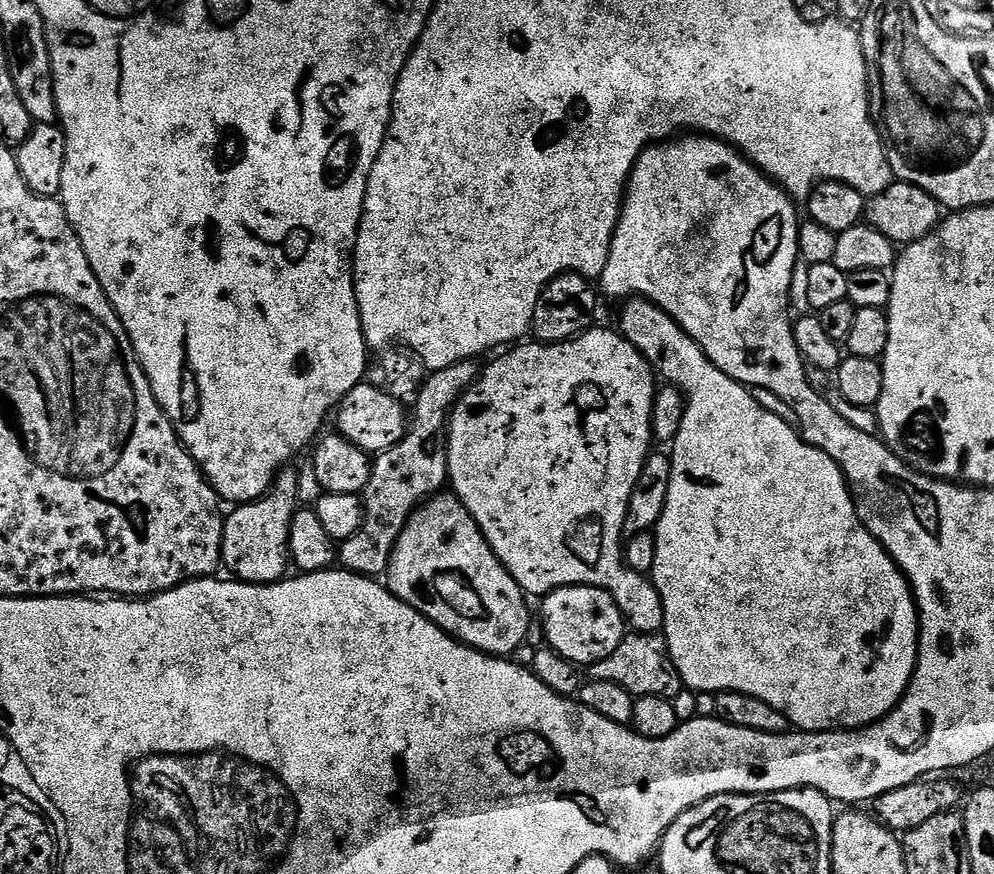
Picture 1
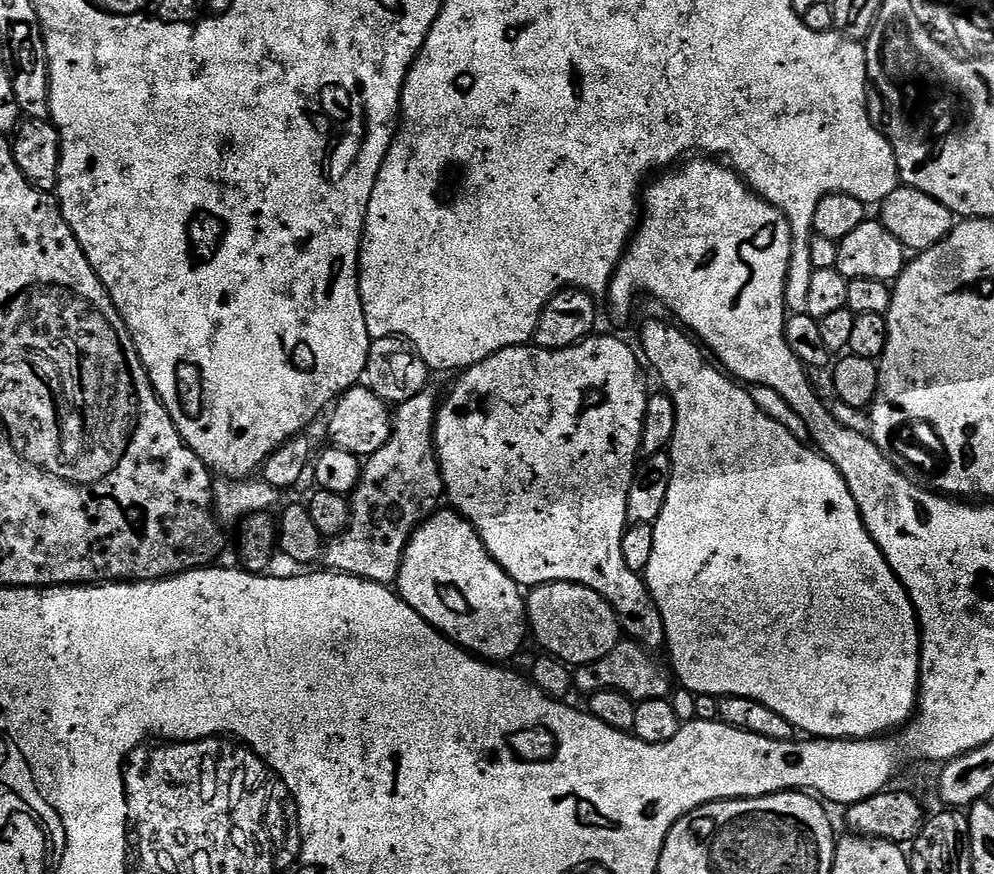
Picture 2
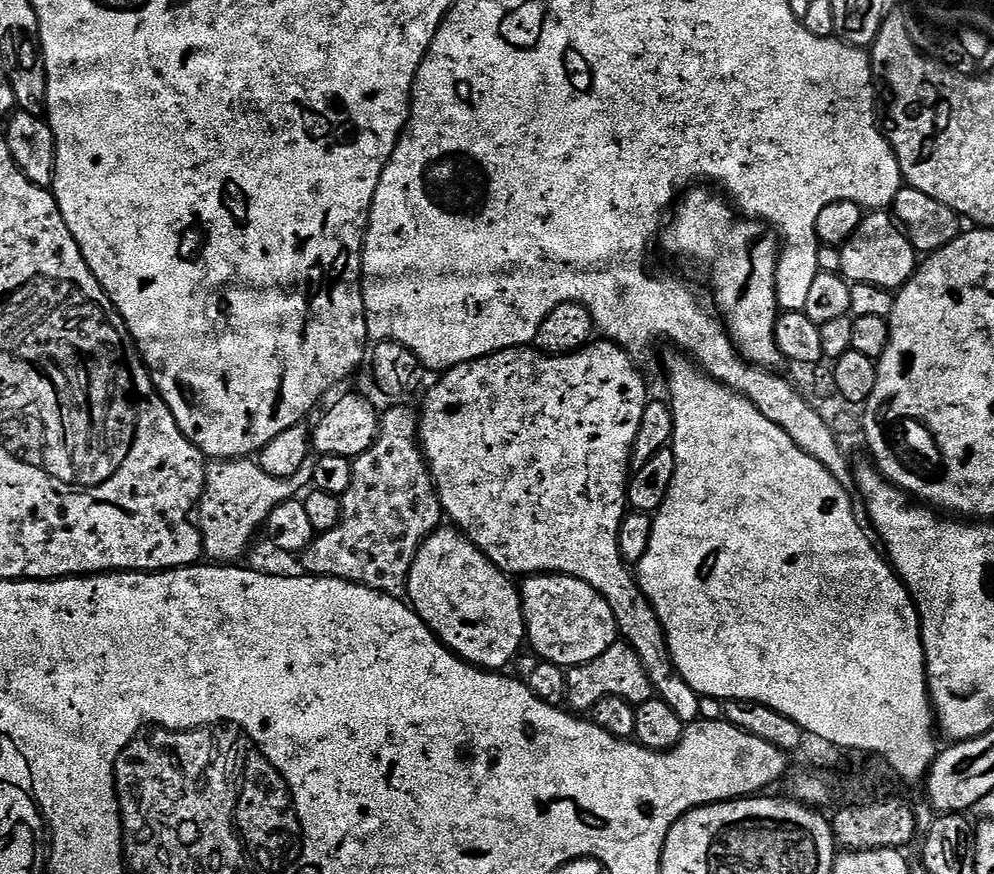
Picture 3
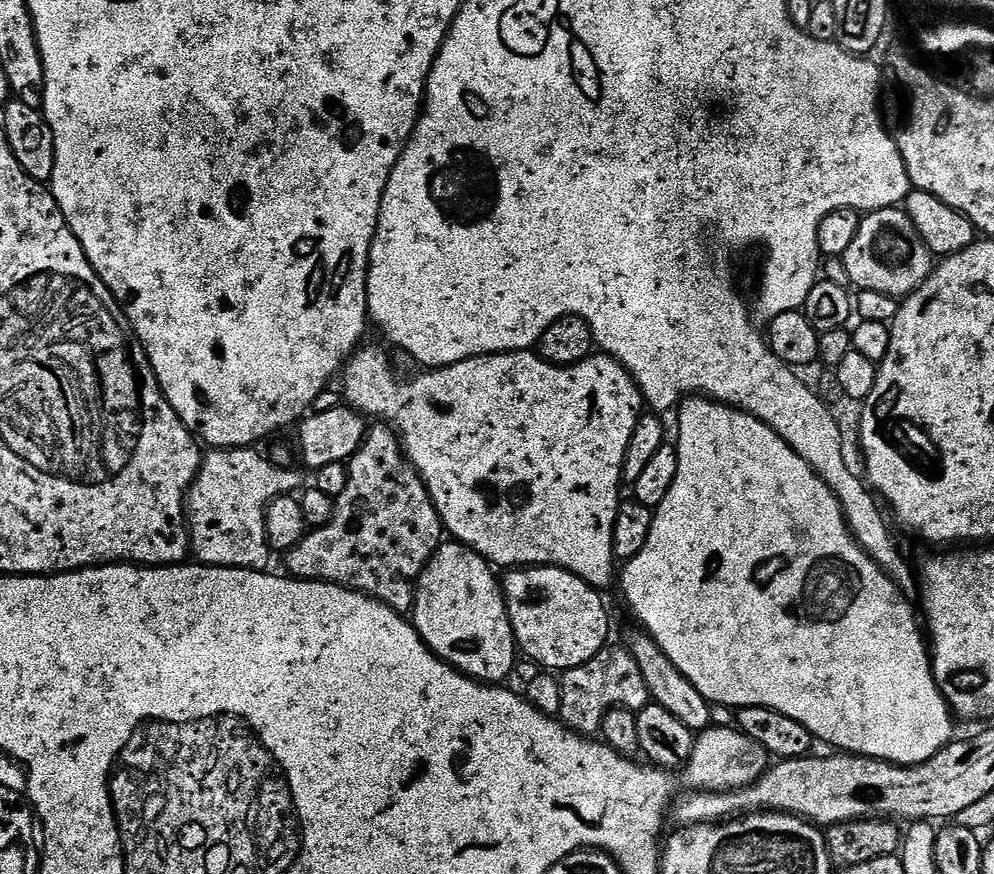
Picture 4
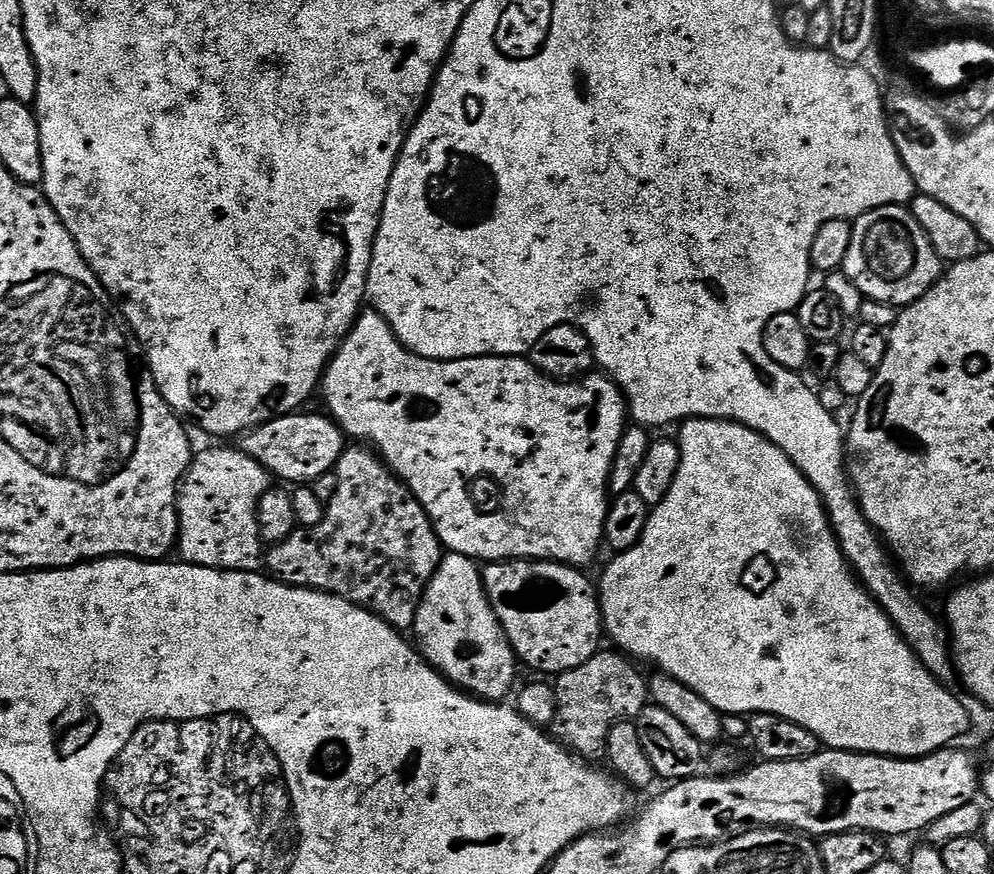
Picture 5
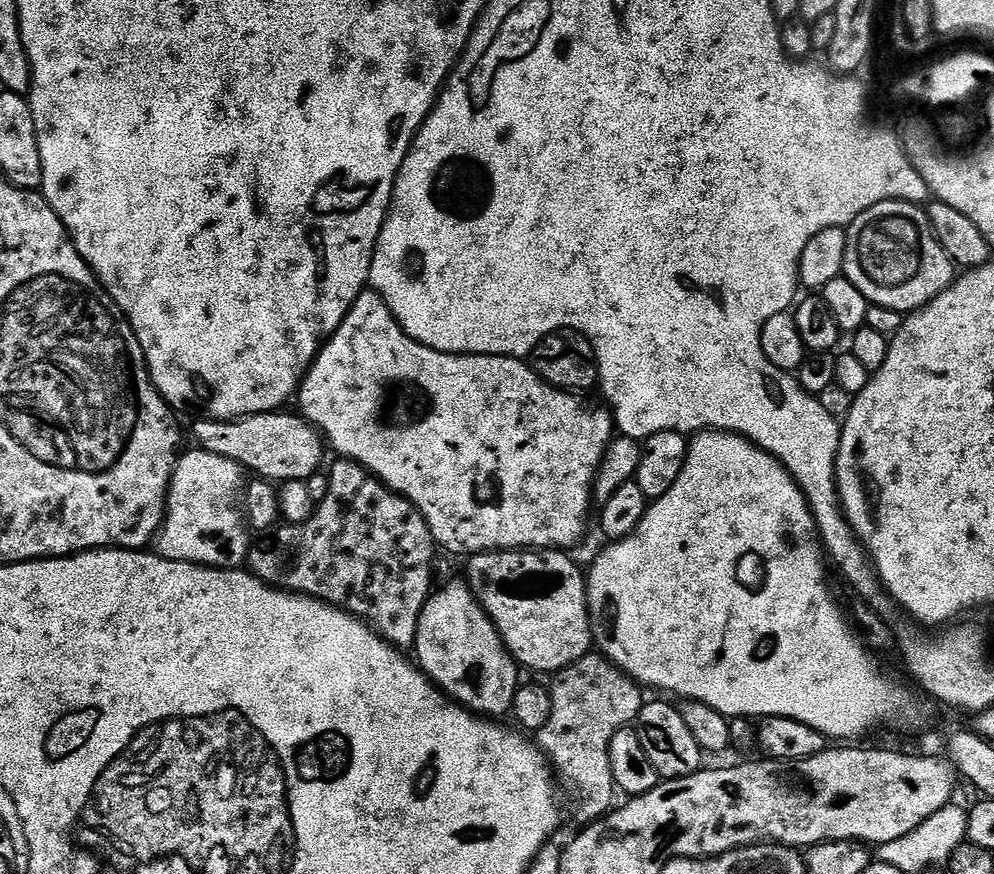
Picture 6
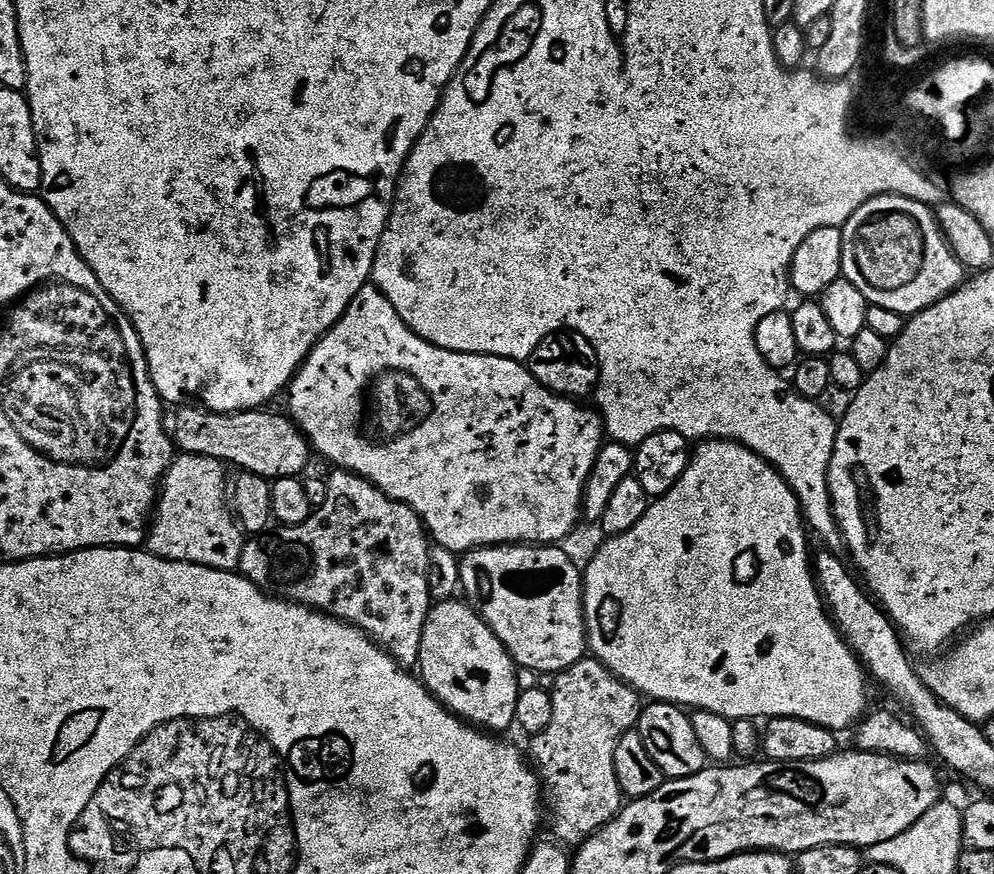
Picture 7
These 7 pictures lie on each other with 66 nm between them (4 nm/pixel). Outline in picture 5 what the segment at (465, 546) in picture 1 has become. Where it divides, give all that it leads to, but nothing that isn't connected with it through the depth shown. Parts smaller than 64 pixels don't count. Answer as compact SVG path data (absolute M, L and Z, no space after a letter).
M457 552L441 555L436 573L420 595L415 632L415 643L424 659L449 684L481 700L493 702L503 701L507 697L504 695L513 691L517 683L516 653L488 600L482 568L477 561Z

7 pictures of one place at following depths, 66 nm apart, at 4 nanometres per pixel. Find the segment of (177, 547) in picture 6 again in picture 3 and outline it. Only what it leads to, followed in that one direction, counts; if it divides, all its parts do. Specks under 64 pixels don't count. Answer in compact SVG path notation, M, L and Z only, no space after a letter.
M252 458L212 460L205 467L204 489L198 501L198 527L200 540L204 544L204 556L224 566L243 561L240 559L247 554L256 531L259 528L261 531L267 525L268 515L274 506L278 506L281 500L297 499L309 484L310 472L307 467L298 470L293 477L274 478L266 474Z

